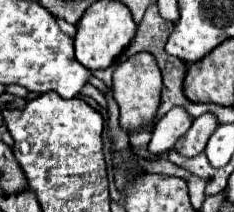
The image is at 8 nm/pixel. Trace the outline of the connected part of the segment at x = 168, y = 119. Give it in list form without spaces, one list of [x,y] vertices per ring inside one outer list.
[[[172,107],[152,129],[152,141],[148,145],[148,151],[152,155],[170,151],[178,141],[178,137],[182,137],[190,125],[192,117],[182,107]]]

